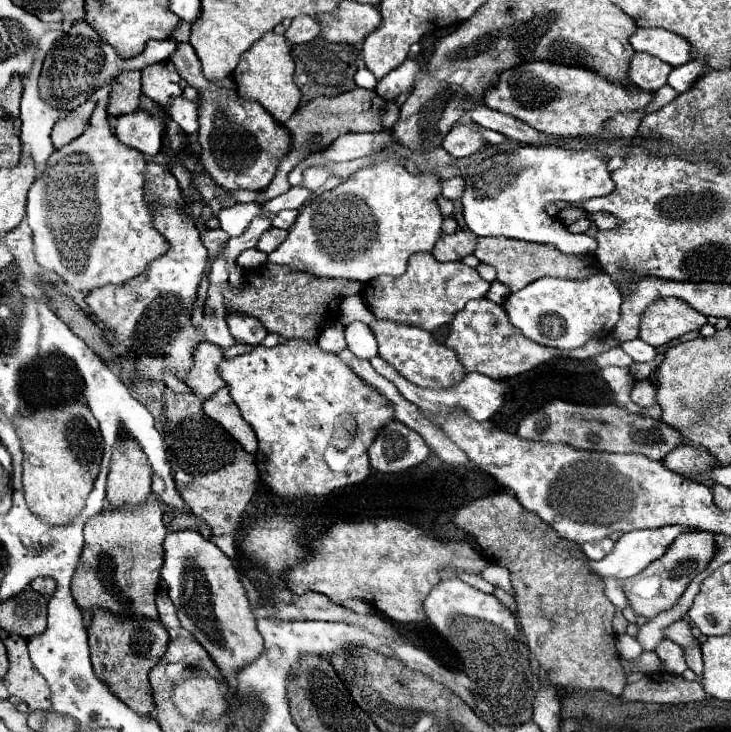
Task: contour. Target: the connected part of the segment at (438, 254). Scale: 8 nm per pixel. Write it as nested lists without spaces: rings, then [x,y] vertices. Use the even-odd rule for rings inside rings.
[[[455,231],[453,235],[443,235],[439,245],[435,245],[433,257],[437,261],[461,261],[467,255],[473,255],[477,237],[471,231]]]

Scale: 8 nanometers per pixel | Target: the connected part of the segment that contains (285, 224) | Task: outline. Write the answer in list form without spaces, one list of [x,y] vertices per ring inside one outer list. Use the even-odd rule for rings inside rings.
[[[281,211],[277,213],[277,217],[273,219],[273,227],[279,227],[279,229],[291,229],[291,225],[295,223],[299,211]]]

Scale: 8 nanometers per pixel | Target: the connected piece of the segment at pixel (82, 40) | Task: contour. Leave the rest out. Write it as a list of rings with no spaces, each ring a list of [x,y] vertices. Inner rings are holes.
[[[85,21],[79,23],[81,25],[73,25],[47,53],[39,77],[39,91],[43,101],[61,111],[77,109],[97,91],[97,87],[103,87],[105,83],[111,83],[119,75],[133,69],[129,61],[121,59],[109,45],[103,45],[93,27],[89,27]]]

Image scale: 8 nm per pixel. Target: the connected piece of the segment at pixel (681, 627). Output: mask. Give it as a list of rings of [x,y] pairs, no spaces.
[[[681,619],[681,621],[675,621],[671,623],[667,629],[665,629],[665,637],[671,639],[673,643],[681,645],[681,647],[687,647],[693,643],[693,635],[691,635],[691,625]]]

